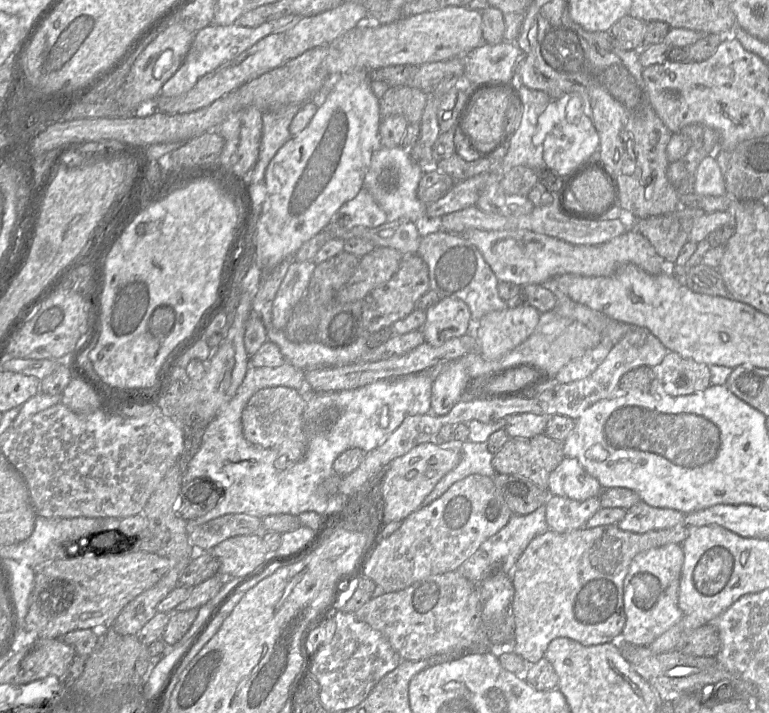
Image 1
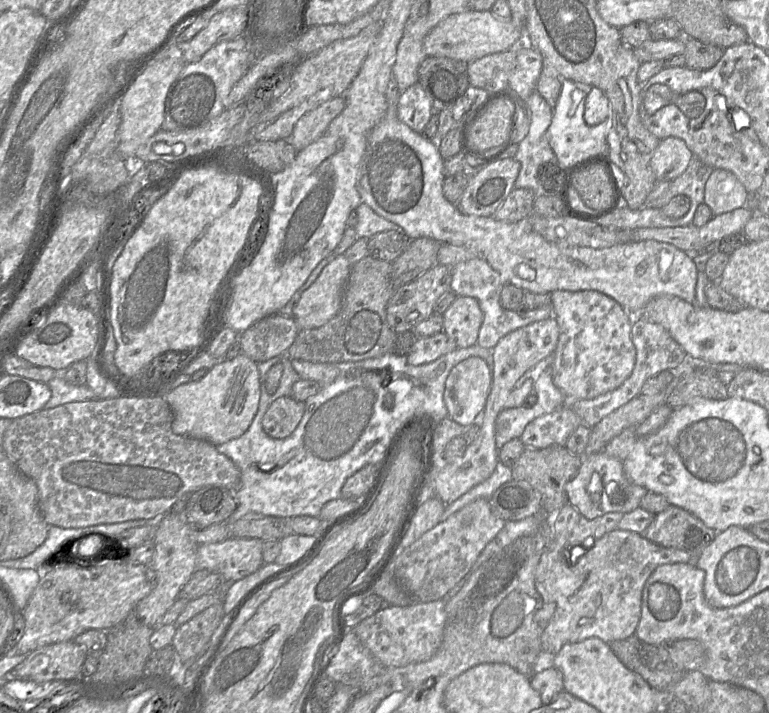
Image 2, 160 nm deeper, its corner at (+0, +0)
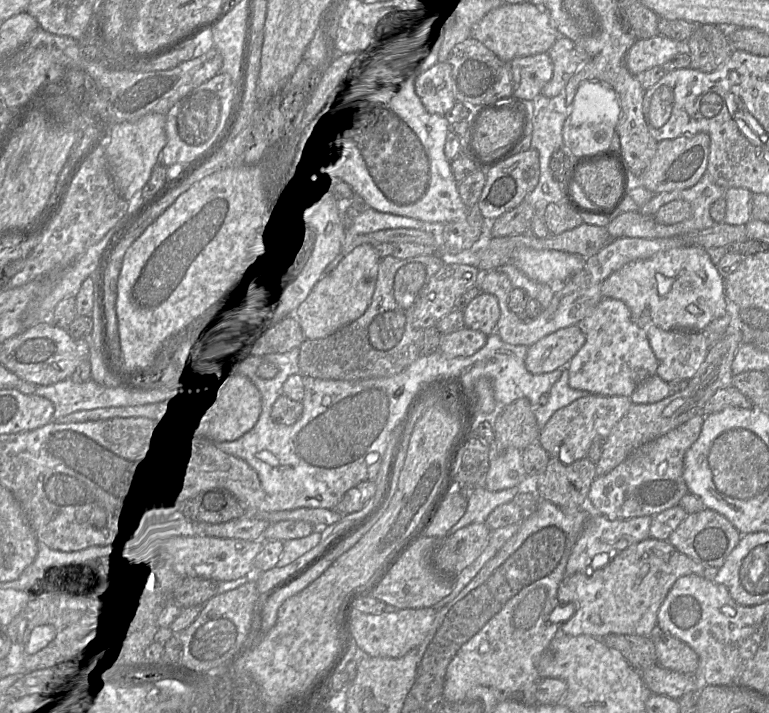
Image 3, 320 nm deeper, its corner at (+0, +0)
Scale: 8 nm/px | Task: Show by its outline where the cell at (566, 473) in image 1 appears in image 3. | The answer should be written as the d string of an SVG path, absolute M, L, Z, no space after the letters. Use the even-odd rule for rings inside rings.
M695 416L638 447L610 472L596 477L587 495L589 504L610 521L653 517L664 510L679 506L683 496L690 493L683 476L684 456L699 438L704 417Z

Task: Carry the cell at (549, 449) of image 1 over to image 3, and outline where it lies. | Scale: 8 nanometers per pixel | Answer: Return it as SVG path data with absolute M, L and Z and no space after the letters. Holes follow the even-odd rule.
M549 458L545 470L536 478L536 494L562 510L584 510L588 516L597 516L600 514L587 500L595 479L595 464L587 458L569 465Z

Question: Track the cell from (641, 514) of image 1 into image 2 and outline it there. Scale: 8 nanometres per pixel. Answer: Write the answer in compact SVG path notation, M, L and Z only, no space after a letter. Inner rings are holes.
M670 506L654 514L652 523L640 533L659 545L680 549L699 556L714 540L717 531L683 508Z

